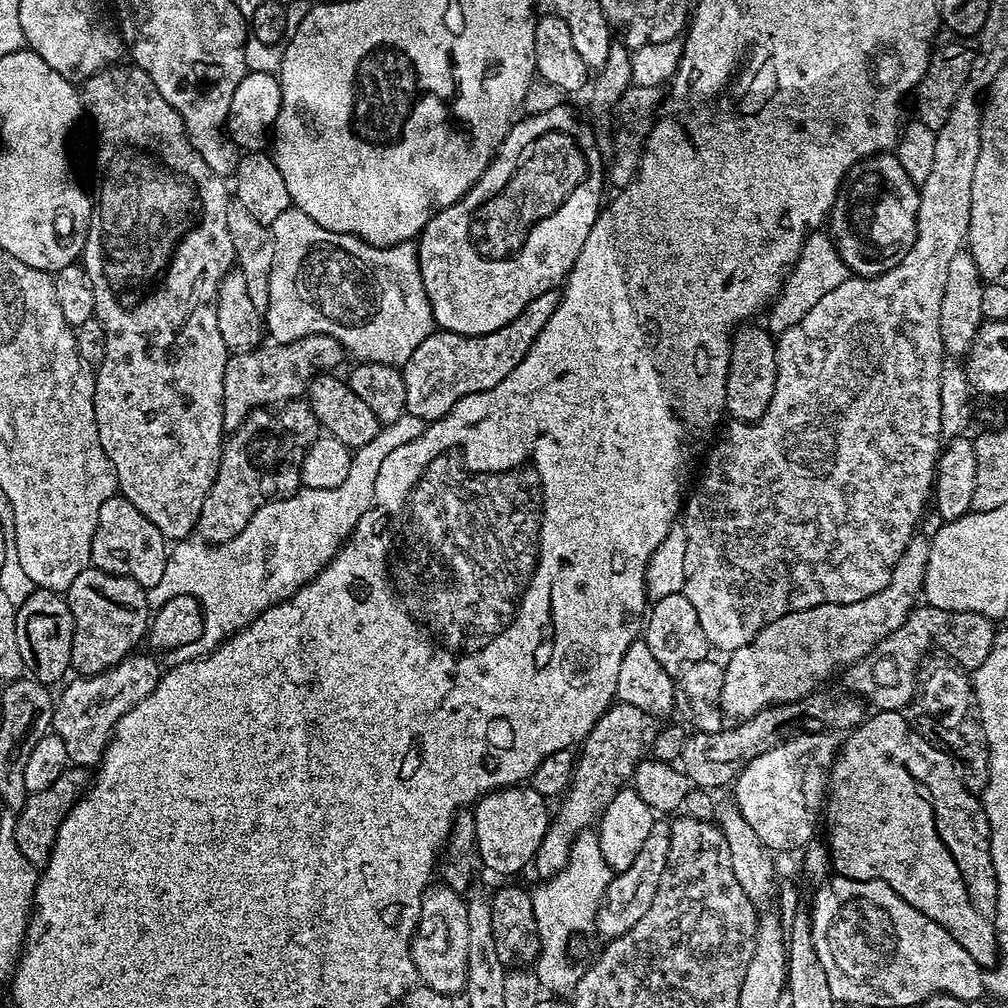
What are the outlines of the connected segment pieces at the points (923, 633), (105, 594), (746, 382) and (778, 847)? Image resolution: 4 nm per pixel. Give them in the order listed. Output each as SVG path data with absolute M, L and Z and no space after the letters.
M927 602L921 603L912 609L906 622L902 622L902 626L898 626L898 630L894 630L885 640L875 644L862 659L843 669L843 687L859 696L865 705L872 707L873 704L873 709L881 712L900 712L911 705L912 697L916 695L918 673L925 663L926 657L924 655L931 648L941 648L948 655L945 657L950 658L951 663L965 670L974 670L978 666L982 666L982 662L986 662L986 654L990 654L990 650L994 646L997 631L998 628L994 620L990 617L984 617L982 614L936 609Z
M89 566L74 578L64 597L74 618L71 669L79 675L92 676L113 668L147 635L152 608L148 606L147 591L132 579Z
M740 326L732 334L732 353L726 374L725 413L732 420L754 424L766 414L770 398L774 398L776 381L776 340L764 328Z
M828 730L789 735L766 754L751 760L736 777L736 808L773 853L803 850L813 843L816 819L822 816L826 785L838 751L838 740L832 736Z

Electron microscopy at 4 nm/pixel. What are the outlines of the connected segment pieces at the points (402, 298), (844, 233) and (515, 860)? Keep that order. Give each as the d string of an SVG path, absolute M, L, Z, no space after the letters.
M290 207L282 210L282 214L278 214L278 218L274 218L274 222L270 225L272 229L272 237L274 238L274 266L270 270L270 298L268 299L268 307L263 309L262 319L266 325L267 335L271 337L277 344L289 344L303 336L310 334L326 334L330 338L334 338L344 347L345 353L356 355L357 361L363 362L369 360L375 364L395 364L403 366L410 358L410 354L414 354L414 350L418 350L418 346L422 346L422 342L434 330L434 321L432 318L432 307L426 298L426 290L422 286L420 278L420 263L416 258L416 244L409 242L406 244L395 244L394 246L386 246L379 248L373 244L367 244L365 240L360 240L356 236L350 234L342 234L334 230L326 230L322 226L318 226L318 222L314 222L302 210Z
M891 151L865 156L859 164L853 166L852 171L844 177L832 207L832 214L826 221L827 231L849 273L857 276L881 276L886 270L893 268L912 248L916 237L916 214L919 205L917 181L908 177L902 162Z
M523 783L511 788L499 788L487 792L474 805L476 821L476 846L479 863L485 864L492 872L504 878L512 878L515 872L531 865L536 859L538 846L542 846L542 838L548 829L550 819L549 801L538 790Z

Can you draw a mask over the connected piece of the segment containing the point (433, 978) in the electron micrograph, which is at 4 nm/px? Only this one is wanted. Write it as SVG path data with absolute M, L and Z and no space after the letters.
M443 882L429 887L422 898L416 932L412 935L412 957L419 983L442 994L464 992L466 982L466 941L470 926L466 926L465 897Z

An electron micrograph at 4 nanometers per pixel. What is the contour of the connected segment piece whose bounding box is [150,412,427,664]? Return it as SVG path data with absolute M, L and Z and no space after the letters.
M405 412L394 422L383 425L365 446L353 451L350 472L342 486L330 490L301 487L285 500L267 501L250 518L242 534L224 544L209 544L199 538L173 543L164 562L162 579L150 589L151 595L191 596L200 605L204 629L194 642L171 649L171 663L207 656L258 614L290 599L303 584L309 584L336 557L364 511L371 508L378 466L399 446L420 437L426 428L424 420Z

